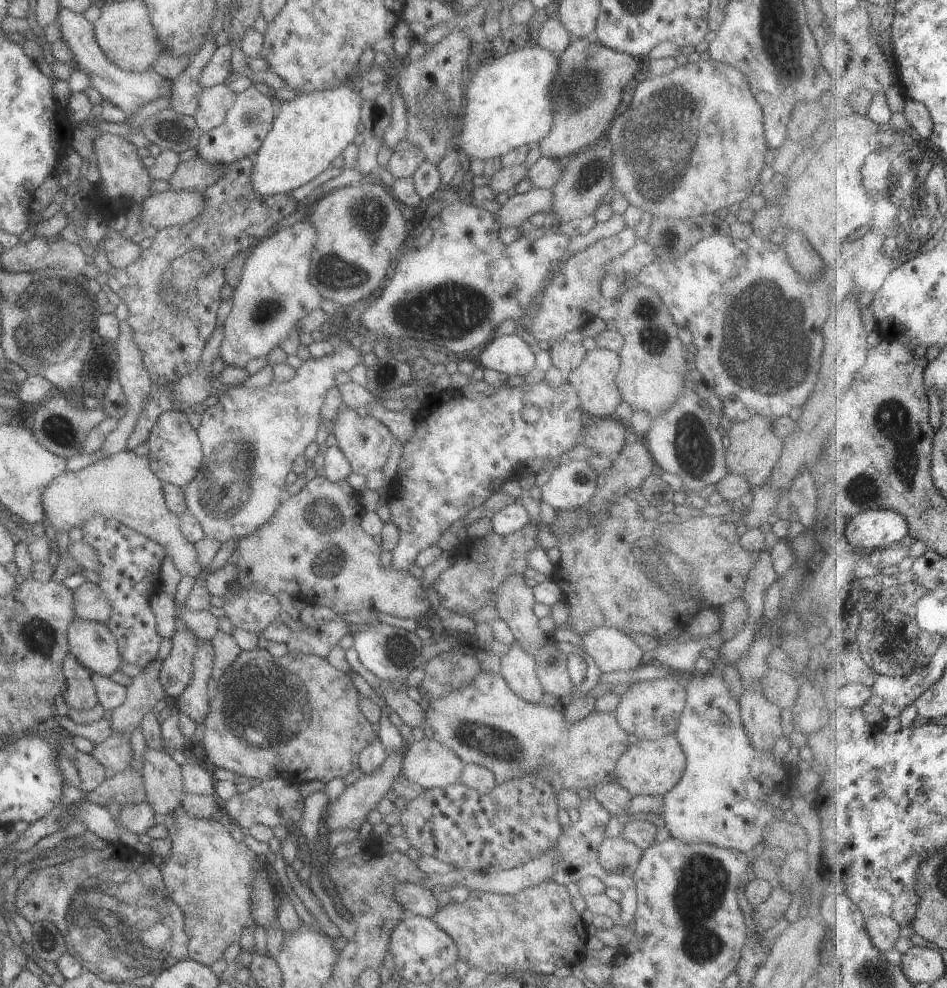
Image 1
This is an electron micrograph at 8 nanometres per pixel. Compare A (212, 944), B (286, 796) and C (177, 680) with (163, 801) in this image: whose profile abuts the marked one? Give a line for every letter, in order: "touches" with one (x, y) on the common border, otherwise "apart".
A: touches (170, 811)
B: apart
C: apart

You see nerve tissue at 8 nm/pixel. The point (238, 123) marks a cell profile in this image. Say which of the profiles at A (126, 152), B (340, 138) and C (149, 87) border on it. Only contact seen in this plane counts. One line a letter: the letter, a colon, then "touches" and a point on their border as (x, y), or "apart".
A: apart
B: touches (266, 132)
C: apart

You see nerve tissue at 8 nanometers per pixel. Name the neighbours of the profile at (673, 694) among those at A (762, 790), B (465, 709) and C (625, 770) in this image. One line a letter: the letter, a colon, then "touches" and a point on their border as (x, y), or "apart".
A: touches (681, 709)
B: touches (618, 725)
C: touches (656, 737)

